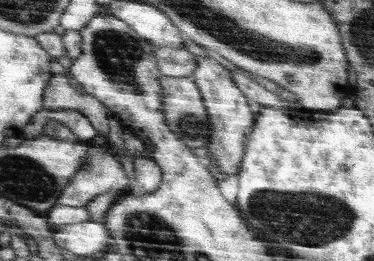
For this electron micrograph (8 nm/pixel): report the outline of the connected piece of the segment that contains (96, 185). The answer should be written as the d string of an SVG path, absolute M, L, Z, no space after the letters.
M85 141L84 144L90 156L62 190L59 205L80 208L98 195L108 191L124 193L124 189L130 187L130 177L114 157L112 149L108 149L108 144L98 146L92 141Z

